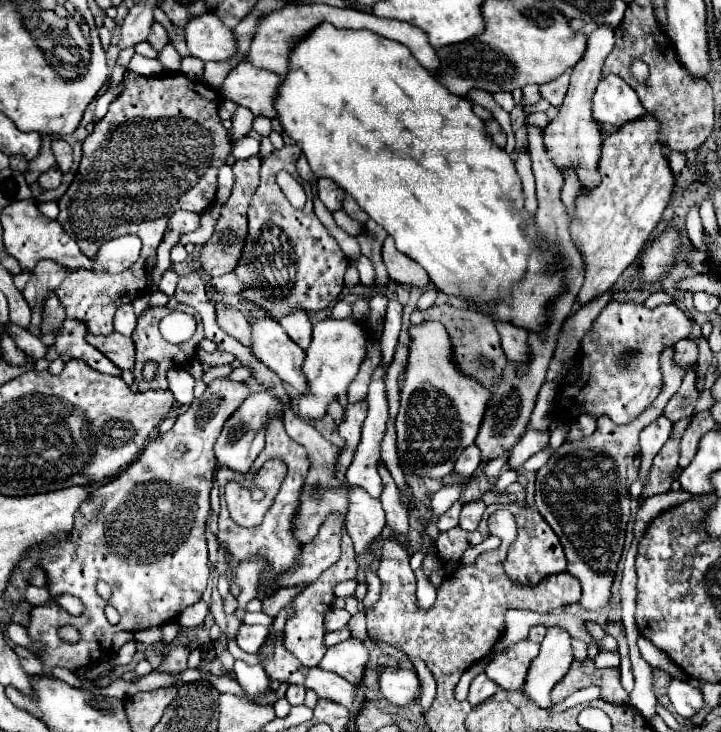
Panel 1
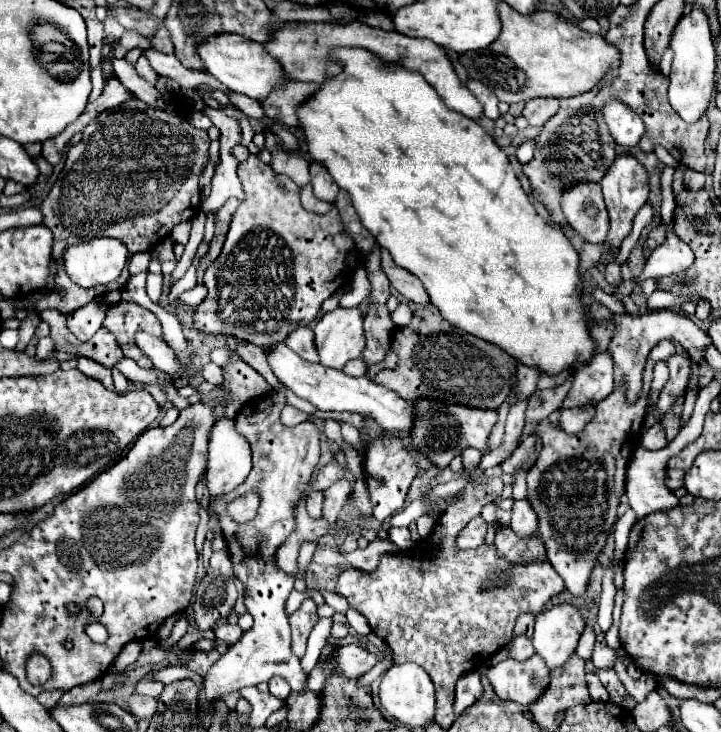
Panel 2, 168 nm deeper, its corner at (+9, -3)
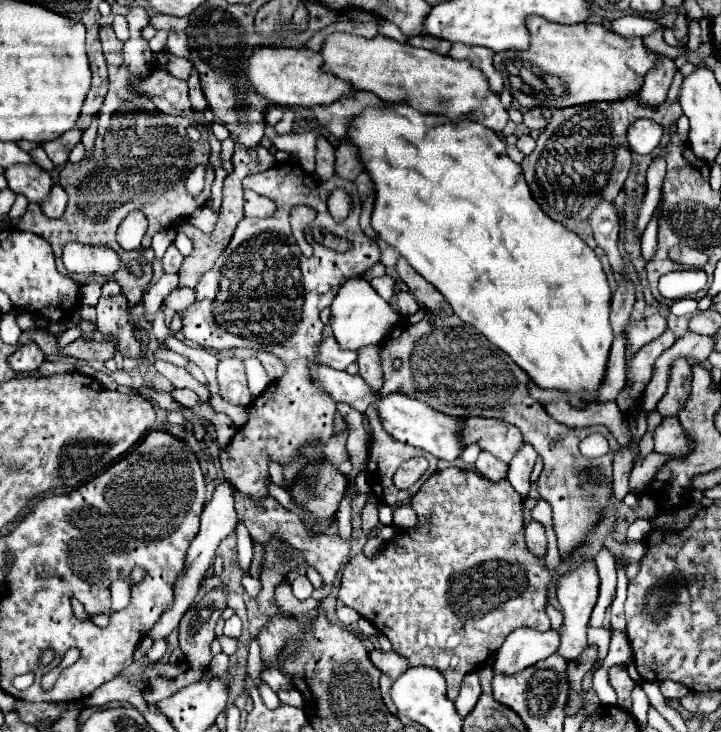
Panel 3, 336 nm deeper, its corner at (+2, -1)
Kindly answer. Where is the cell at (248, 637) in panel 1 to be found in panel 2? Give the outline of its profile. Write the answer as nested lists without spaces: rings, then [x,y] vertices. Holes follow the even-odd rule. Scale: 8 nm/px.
[[[222,624],[222,626],[214,628],[214,634],[216,634],[218,640],[222,640],[222,642],[226,642],[226,644],[236,644],[236,640],[240,640],[240,636],[242,636],[242,630],[240,630],[238,624],[236,624],[236,626],[232,626],[232,624]]]

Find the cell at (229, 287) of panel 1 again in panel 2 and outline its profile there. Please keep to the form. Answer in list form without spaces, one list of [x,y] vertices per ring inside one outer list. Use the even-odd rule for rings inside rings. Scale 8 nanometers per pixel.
[[[196,284],[194,288],[186,290],[186,292],[180,296],[180,302],[184,302],[184,304],[190,306],[190,308],[196,308],[204,296],[206,296],[206,288],[204,288],[202,284]]]

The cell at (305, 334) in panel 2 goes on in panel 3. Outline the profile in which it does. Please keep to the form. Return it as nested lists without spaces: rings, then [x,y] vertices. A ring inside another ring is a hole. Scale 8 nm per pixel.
[[[333,336],[323,338],[317,346],[317,360],[319,364],[331,366],[335,370],[345,370],[351,362],[357,360],[357,352],[343,352]]]

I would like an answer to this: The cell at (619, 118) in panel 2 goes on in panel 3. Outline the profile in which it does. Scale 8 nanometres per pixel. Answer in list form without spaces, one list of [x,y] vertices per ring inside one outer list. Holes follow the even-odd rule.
[[[639,118],[627,130],[629,148],[637,154],[651,154],[661,142],[661,134],[663,134],[663,128],[659,124],[647,118]]]

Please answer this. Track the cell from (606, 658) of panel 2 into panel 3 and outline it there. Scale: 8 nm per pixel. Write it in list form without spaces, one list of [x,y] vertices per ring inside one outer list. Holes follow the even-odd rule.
[[[611,666],[609,668],[609,682],[611,682],[611,686],[615,688],[615,692],[619,696],[617,704],[621,708],[629,710],[631,708],[631,690],[633,690],[635,682],[629,678],[627,670],[617,670],[617,668],[621,668],[621,666]]]

